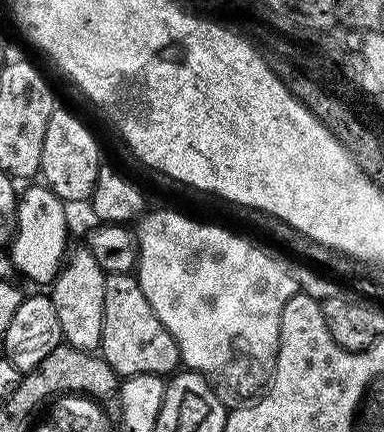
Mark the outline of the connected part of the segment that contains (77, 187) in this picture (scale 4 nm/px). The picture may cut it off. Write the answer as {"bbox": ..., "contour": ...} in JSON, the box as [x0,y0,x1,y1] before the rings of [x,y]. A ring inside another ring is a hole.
{"bbox":[39,107,100,203],"contour":[[[63,107],[55,108],[49,117],[41,148],[39,173],[42,184],[53,190],[64,203],[90,202],[97,187],[100,164],[99,145],[95,142],[94,135],[87,130],[86,123]]]}

